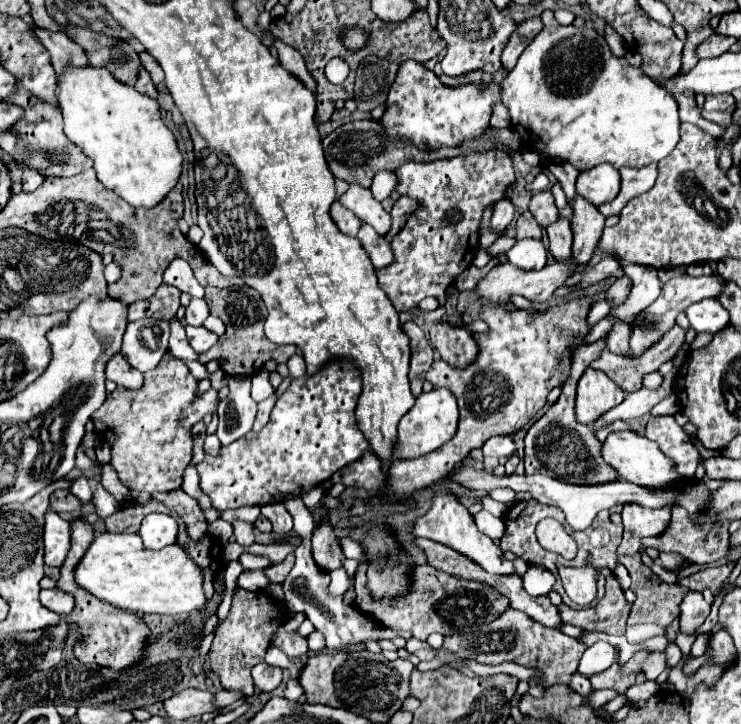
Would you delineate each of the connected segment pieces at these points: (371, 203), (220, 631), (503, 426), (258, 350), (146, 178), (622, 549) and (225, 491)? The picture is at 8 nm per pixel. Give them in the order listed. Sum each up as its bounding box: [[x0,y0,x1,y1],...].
[[339,184,391,236],[209,588,283,696],[387,296,593,498],[199,286,297,376],[59,68,183,208],[617,504,671,556],[197,364,371,508]]

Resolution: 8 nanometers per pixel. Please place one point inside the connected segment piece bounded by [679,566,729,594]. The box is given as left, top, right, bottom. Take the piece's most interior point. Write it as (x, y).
(713, 578)

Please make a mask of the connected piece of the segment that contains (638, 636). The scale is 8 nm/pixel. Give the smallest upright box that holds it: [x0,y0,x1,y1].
[627,624,667,644]

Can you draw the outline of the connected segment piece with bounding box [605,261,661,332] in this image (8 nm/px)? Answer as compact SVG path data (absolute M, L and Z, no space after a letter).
M622 261L621 265L625 276L631 278L633 288L627 300L621 306L613 308L613 312L609 312L609 316L605 318L605 332L611 330L611 320L625 320L627 324L631 324L631 320L635 320L635 316L639 316L639 312L647 308L647 304L651 304L661 292L661 282L655 268L643 268L626 261Z

